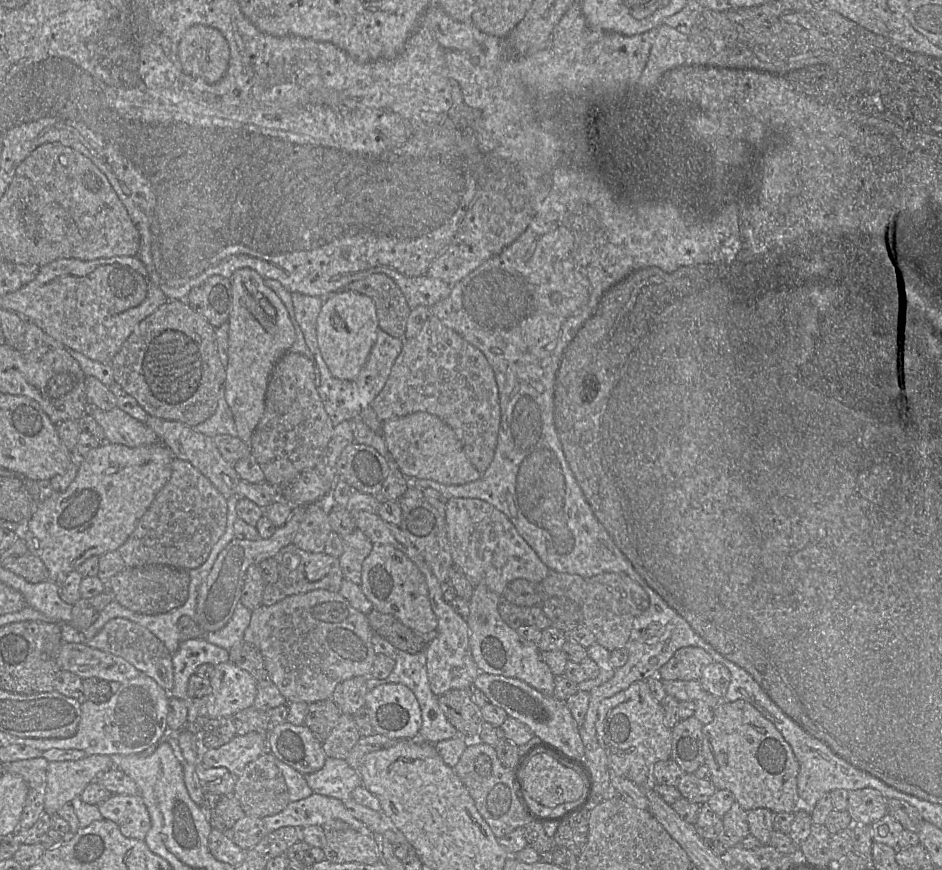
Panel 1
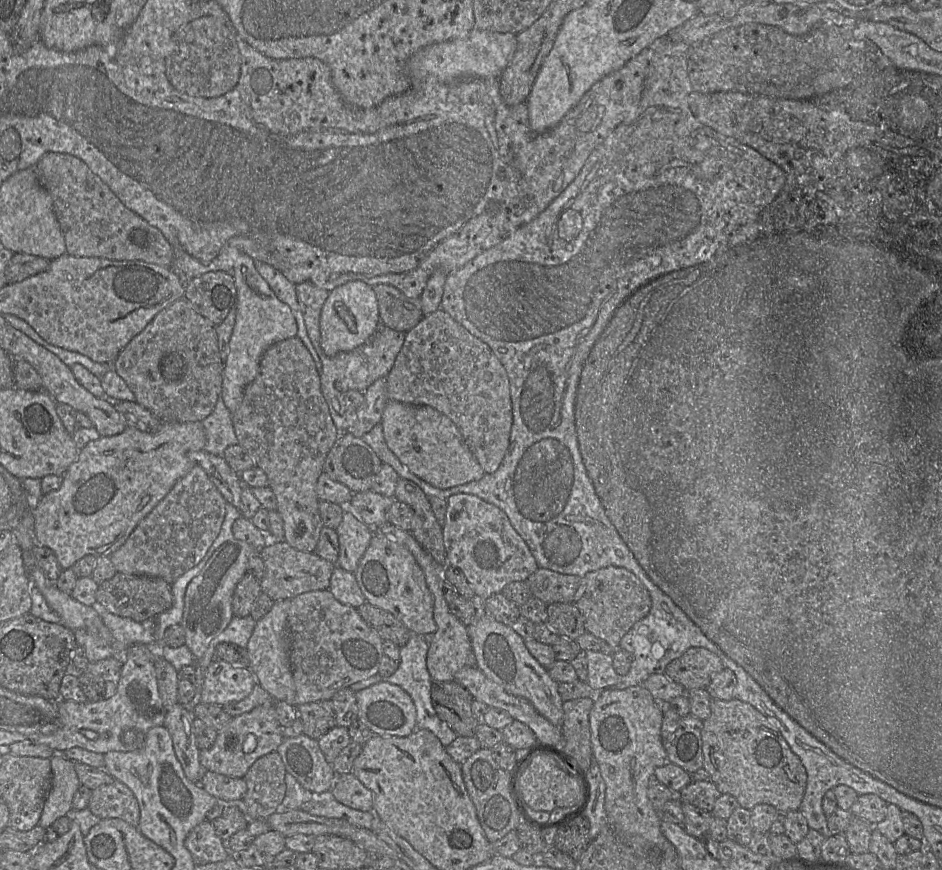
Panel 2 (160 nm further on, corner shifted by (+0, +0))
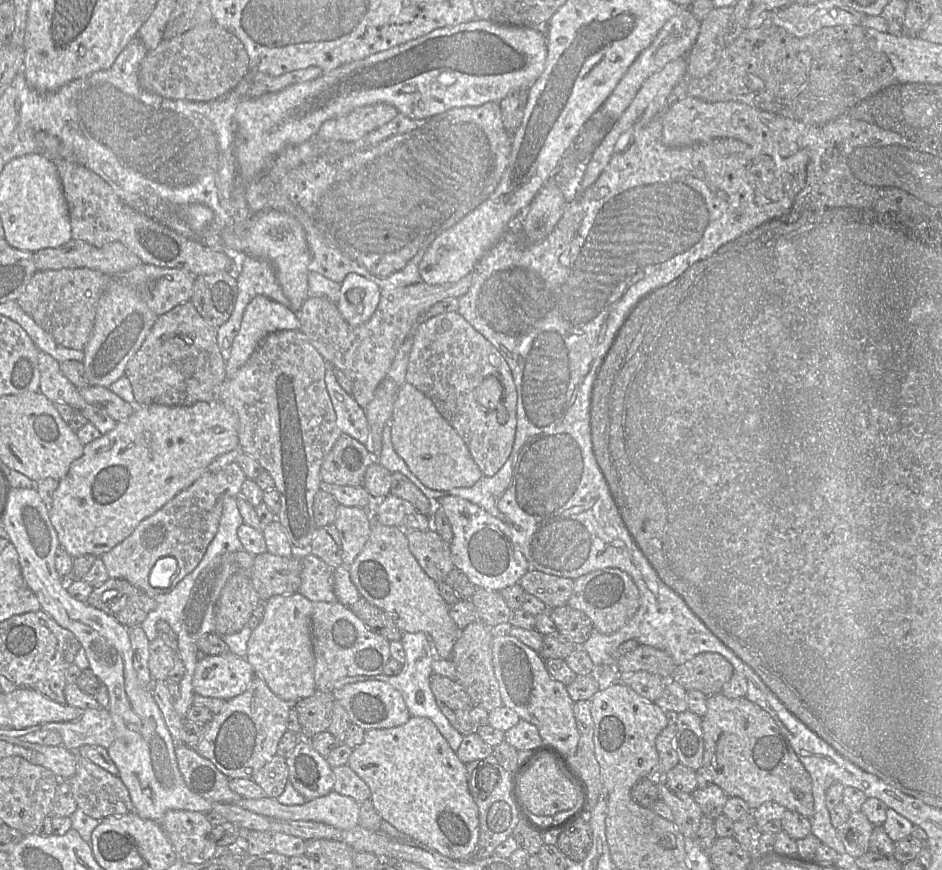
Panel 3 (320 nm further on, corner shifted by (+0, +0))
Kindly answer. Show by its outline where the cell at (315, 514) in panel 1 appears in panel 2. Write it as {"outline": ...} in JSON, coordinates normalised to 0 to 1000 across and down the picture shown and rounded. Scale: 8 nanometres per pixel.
{"outline":[[[315,386],[293,393],[287,397],[279,406],[275,424],[270,437],[262,443],[259,449],[259,456],[249,474],[246,475],[246,485],[251,501],[253,503],[253,510],[255,510],[266,524],[272,536],[277,538],[283,547],[285,559],[291,567],[294,575],[294,587],[297,590],[301,600],[301,622],[304,622],[310,629],[322,634],[333,634],[340,617],[342,607],[344,606],[343,599],[339,589],[338,570],[335,568],[335,555],[339,547],[344,539],[344,532],[346,525],[354,514],[356,507],[362,499],[354,486],[352,479],[349,474],[348,464],[341,449],[340,430],[337,426],[334,416],[325,400],[323,394]]]}

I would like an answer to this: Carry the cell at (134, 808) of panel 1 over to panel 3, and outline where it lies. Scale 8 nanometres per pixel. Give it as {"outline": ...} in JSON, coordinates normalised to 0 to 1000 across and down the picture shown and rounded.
{"outline":[[[82,862],[77,864],[82,869],[82,883],[80,890],[71,898],[84,930],[87,930],[93,938],[104,943],[142,932],[137,909],[127,893],[116,889],[105,879],[87,870]]]}

